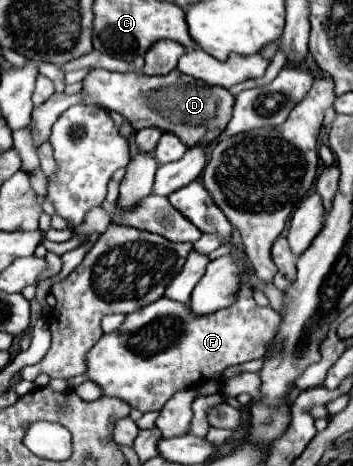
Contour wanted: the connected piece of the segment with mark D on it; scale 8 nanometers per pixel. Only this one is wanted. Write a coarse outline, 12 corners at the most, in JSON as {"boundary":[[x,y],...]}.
{"boundary":[[92,70],[84,104],[192,148],[226,128],[234,96],[180,70]]}

